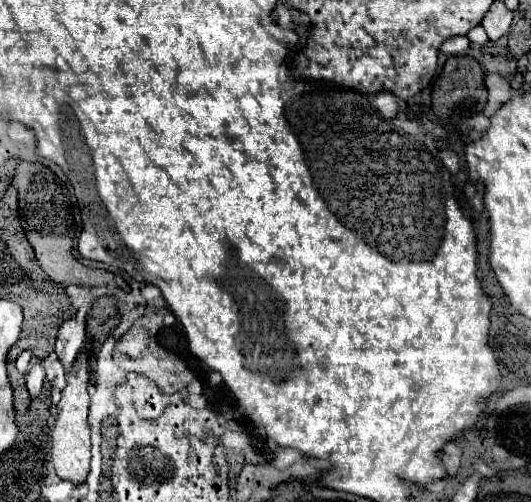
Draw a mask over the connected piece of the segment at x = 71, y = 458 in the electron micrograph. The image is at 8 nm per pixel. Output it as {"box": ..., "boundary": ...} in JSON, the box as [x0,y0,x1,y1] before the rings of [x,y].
{"box":[53,421,91,485],"boundary":[[[55,421],[53,465],[61,479],[81,485],[89,473],[91,441],[87,421]]]}

